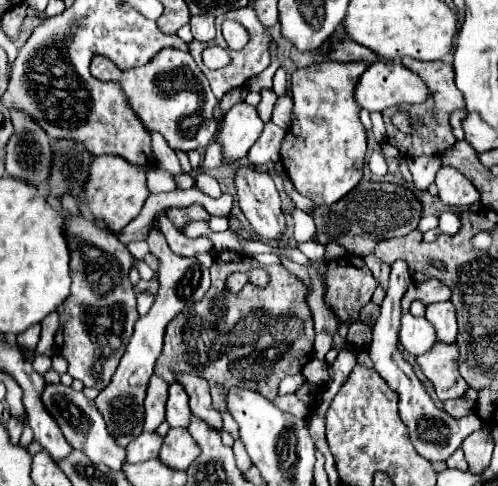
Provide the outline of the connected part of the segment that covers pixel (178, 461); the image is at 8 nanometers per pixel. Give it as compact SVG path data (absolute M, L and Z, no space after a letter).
M169 428L159 460L171 468L187 470L189 464L201 454L201 448L193 440L187 428Z

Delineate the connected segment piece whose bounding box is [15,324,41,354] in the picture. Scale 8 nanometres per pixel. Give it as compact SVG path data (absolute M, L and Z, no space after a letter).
M35 324L35 328L27 328L27 332L21 332L17 338L15 338L15 342L17 342L17 346L27 354L29 350L31 350L31 354L33 354L33 350L35 350L35 346L37 346L37 342L39 342L39 332L41 332L41 326L39 324Z

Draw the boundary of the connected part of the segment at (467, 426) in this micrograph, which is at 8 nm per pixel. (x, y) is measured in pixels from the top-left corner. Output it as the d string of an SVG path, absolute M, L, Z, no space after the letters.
M397 260L395 264L391 264L389 288L387 288L387 296L381 304L381 314L379 314L379 318L373 326L373 340L369 344L369 356L373 360L375 372L379 372L379 376L389 384L389 388L399 394L399 416L409 430L409 438L411 438L415 450L421 452L421 456L425 456L427 460L439 462L439 460L447 460L471 432L479 430L481 420L475 414L471 414L467 418L461 418L461 420L455 420L445 410L437 408L437 404L427 394L423 382L417 378L413 366L403 358L403 354L399 350L401 296L403 296L403 292L407 290L409 284L411 284L411 276L409 276L407 262Z

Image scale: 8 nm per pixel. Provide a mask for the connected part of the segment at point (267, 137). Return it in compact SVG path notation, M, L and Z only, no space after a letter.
M273 122L265 124L263 134L259 136L259 140L251 146L247 160L253 166L261 166L261 164L269 164L269 162L277 162L279 160L279 148L281 148L281 140L285 136L285 130L275 126Z

